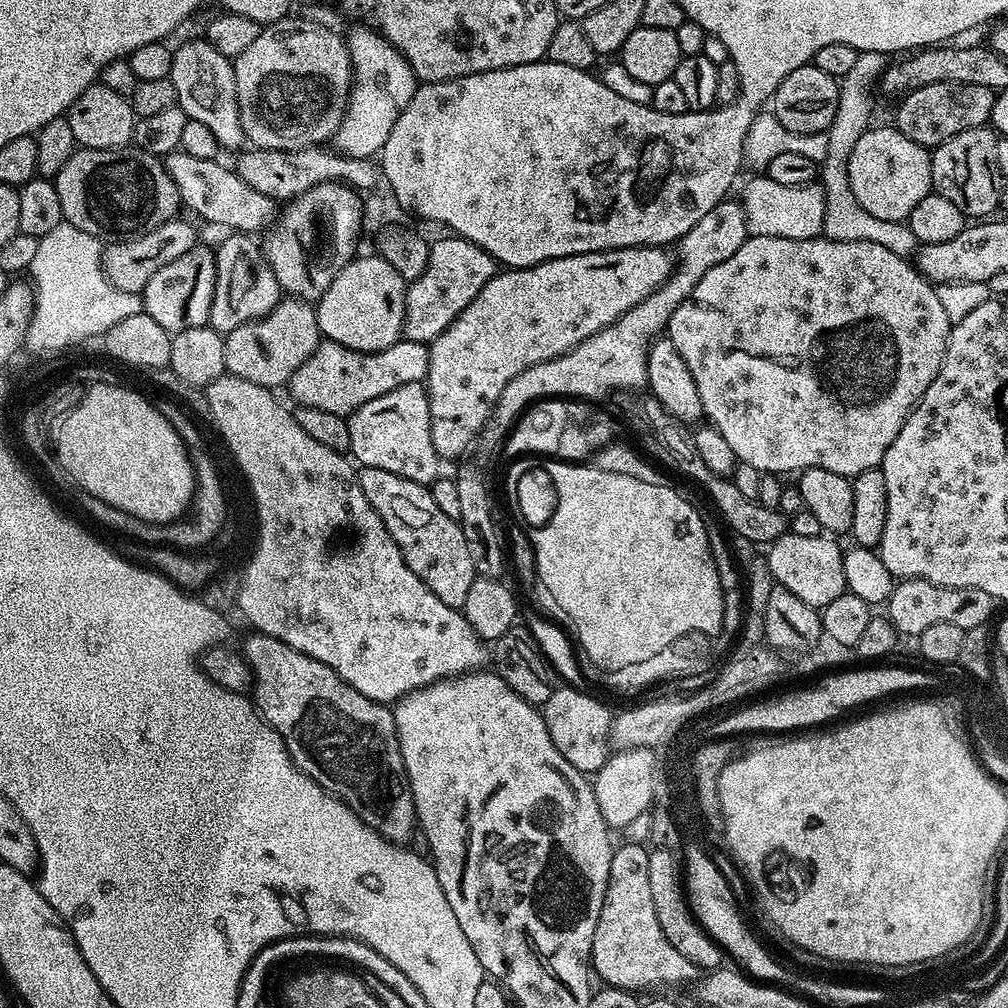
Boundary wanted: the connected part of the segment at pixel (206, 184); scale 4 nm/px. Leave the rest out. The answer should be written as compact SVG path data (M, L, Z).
M179 150L167 156L166 167L168 177L172 179L180 195L181 205L197 212L202 219L209 220L212 224L236 228L232 230L240 234L253 234L252 232L259 233L267 229L277 219L277 201L251 188L231 167L223 168L216 160L194 158Z

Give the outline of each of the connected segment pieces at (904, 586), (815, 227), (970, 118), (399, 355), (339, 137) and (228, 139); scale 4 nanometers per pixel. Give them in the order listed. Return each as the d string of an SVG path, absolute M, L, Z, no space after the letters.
M905 579L892 589L891 596L886 601L886 618L896 627L897 633L904 632L912 638L918 638L924 633L924 628L938 622L950 622L959 628L974 629L987 625L991 618L993 597L982 595L977 588L941 588L929 580Z
M766 174L756 176L744 188L742 203L748 230L754 236L777 236L791 240L814 240L823 230L826 218L826 196L819 183L807 186L784 186Z
M941 83L911 89L904 98L896 108L894 127L906 138L932 150L962 130L985 127L992 119L996 92L986 86Z
M402 338L381 352L359 352L325 339L292 375L292 396L297 400L297 405L347 417L357 412L366 402L398 386L423 381L428 374L428 350L428 344Z
M356 28L346 36L354 83L348 94L348 111L334 137L335 151L363 160L375 157L383 150L386 138L390 138L390 130L394 130L394 122L398 122L418 87L414 70L404 55L379 31L368 28Z
M207 38L200 40L188 40L179 49L172 53L172 74L171 82L176 91L176 103L183 110L188 119L202 122L202 126L207 126L218 138L221 149L236 148L240 150L245 147L246 137L244 134L244 124L240 121L240 103L236 97L236 69L233 61L229 57L218 54L214 46L210 46Z

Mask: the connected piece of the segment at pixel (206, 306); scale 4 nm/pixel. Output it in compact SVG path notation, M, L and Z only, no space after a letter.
M197 246L186 254L182 254L182 258L174 258L174 262L170 262L170 266L162 266L162 270L158 270L158 274L154 274L154 278L150 278L150 282L146 282L142 293L143 311L150 318L154 318L154 322L158 322L158 326L162 326L169 334L175 334L187 328L205 327L208 324L210 310L218 295L216 258L215 251L211 252L208 248Z

